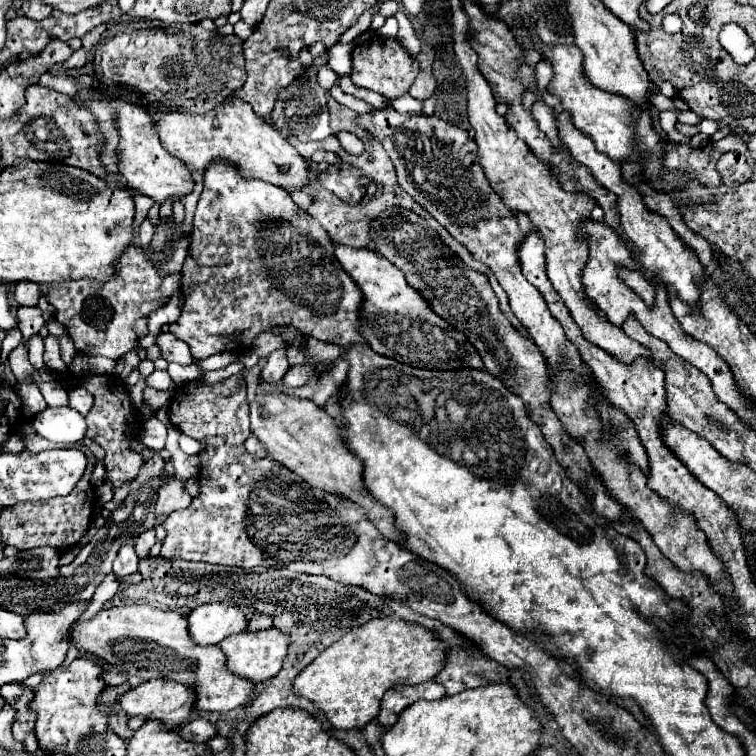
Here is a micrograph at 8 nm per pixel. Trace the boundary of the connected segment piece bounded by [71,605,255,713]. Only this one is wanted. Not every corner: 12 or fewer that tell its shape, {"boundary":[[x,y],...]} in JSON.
{"boundary":[[149,605],[103,609],[71,643],[141,681],[193,685],[195,709],[247,705],[255,683],[187,617]]}

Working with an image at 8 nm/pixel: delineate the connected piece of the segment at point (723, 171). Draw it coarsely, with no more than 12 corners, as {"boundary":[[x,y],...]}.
{"boundary":[[721,155],[717,171],[727,186],[741,184],[753,175],[745,157]]}

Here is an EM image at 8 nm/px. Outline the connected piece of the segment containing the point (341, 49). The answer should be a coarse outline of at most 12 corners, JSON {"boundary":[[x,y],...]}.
{"boundary":[[339,43],[329,51],[329,67],[339,75],[351,71],[355,43]]}

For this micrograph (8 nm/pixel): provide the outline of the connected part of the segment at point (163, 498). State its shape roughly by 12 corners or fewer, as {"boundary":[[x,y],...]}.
{"boundary":[[171,477],[159,487],[157,515],[191,505],[185,481]]}

